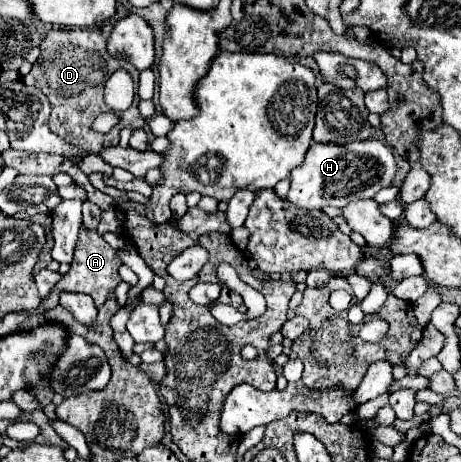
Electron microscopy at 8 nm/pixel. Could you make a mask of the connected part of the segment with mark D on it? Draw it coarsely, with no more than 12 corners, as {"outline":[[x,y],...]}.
{"outline":[[112,25],[50,31],[22,77],[52,101],[50,129],[98,155],[144,127],[140,97],[110,133],[92,131],[104,81]]}

